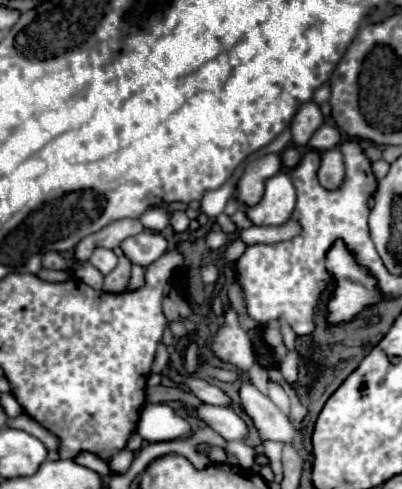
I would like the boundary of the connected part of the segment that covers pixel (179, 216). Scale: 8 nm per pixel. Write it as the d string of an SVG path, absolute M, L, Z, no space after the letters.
M176 211L176 213L170 217L170 225L172 225L174 231L178 231L178 233L186 231L186 229L188 229L188 223L190 223L190 219L188 219L188 215L186 215L184 211Z

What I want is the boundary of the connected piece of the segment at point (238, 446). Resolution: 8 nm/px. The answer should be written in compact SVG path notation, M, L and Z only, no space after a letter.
M230 441L230 443L228 443L228 451L238 457L238 465L240 465L242 469L252 469L252 467L254 467L254 449L248 447L246 443Z

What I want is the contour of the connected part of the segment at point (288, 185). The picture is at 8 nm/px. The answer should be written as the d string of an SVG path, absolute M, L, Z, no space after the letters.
M276 173L266 181L266 191L256 207L246 209L254 225L282 225L296 205L296 189L286 173Z

